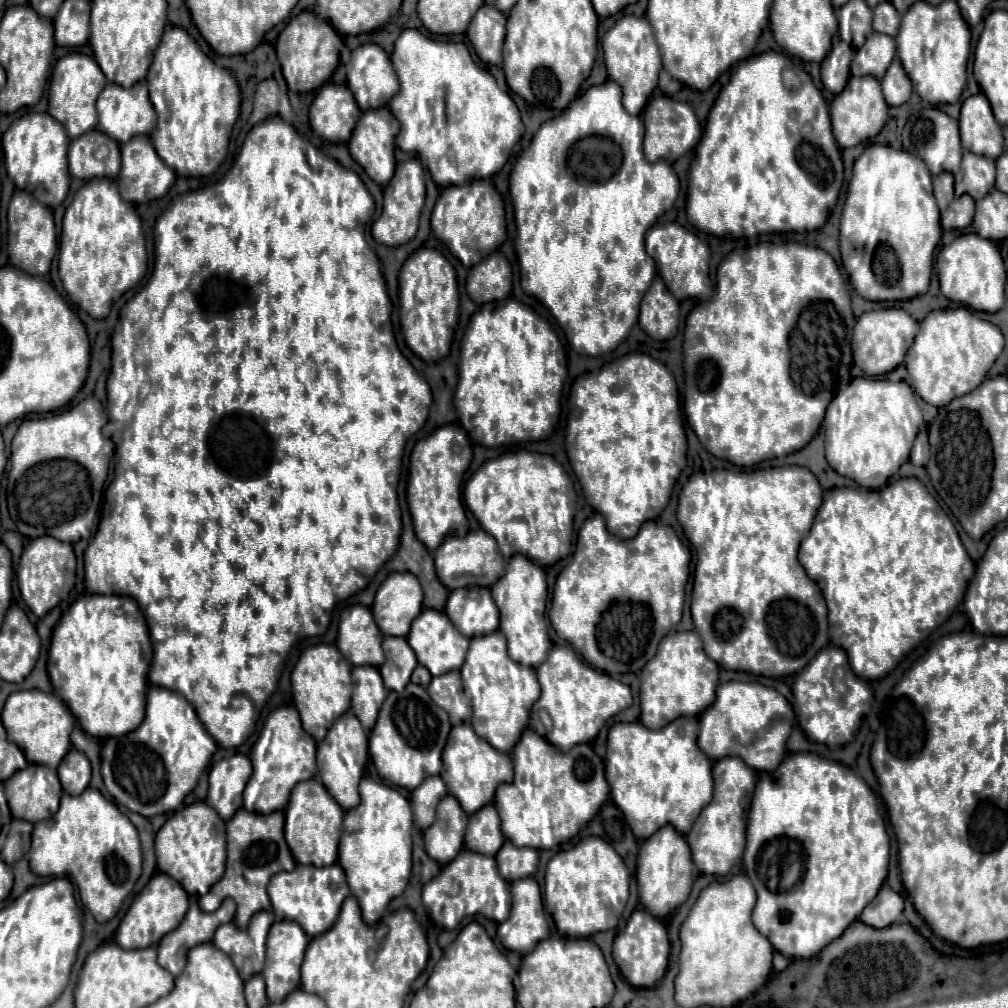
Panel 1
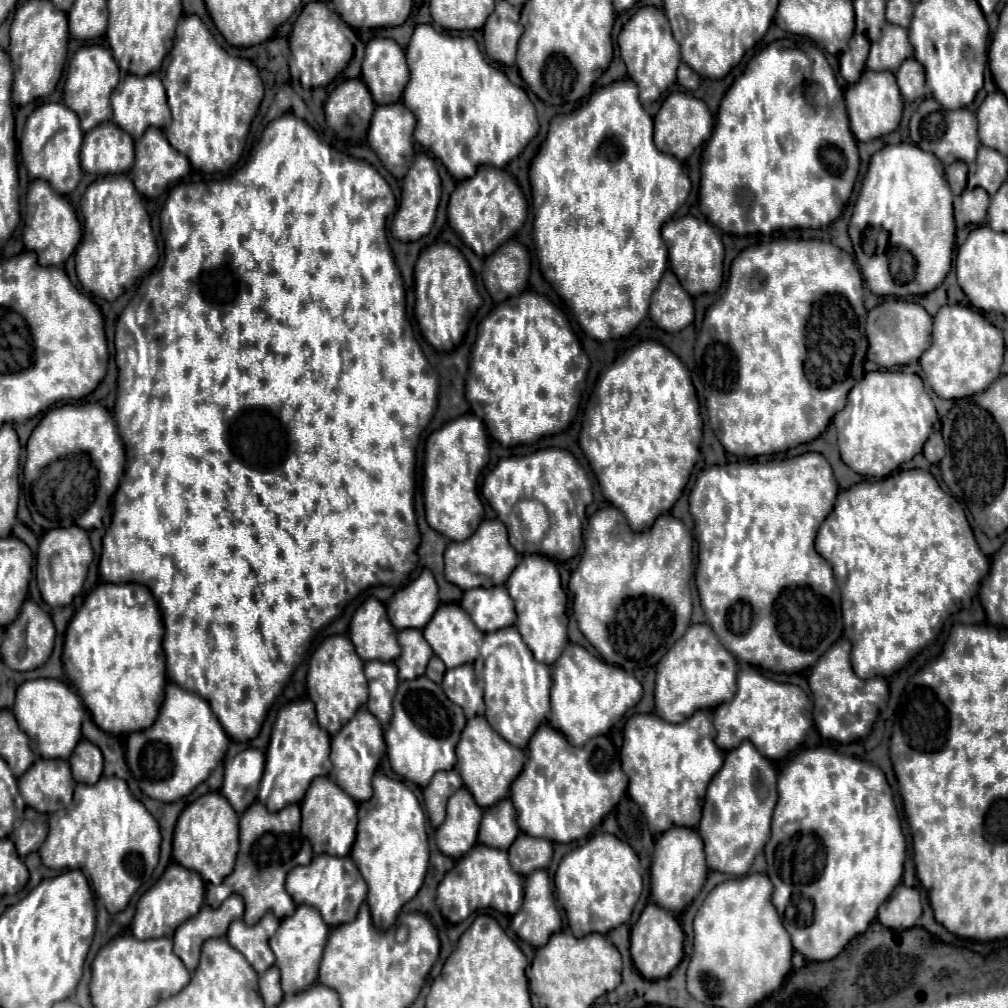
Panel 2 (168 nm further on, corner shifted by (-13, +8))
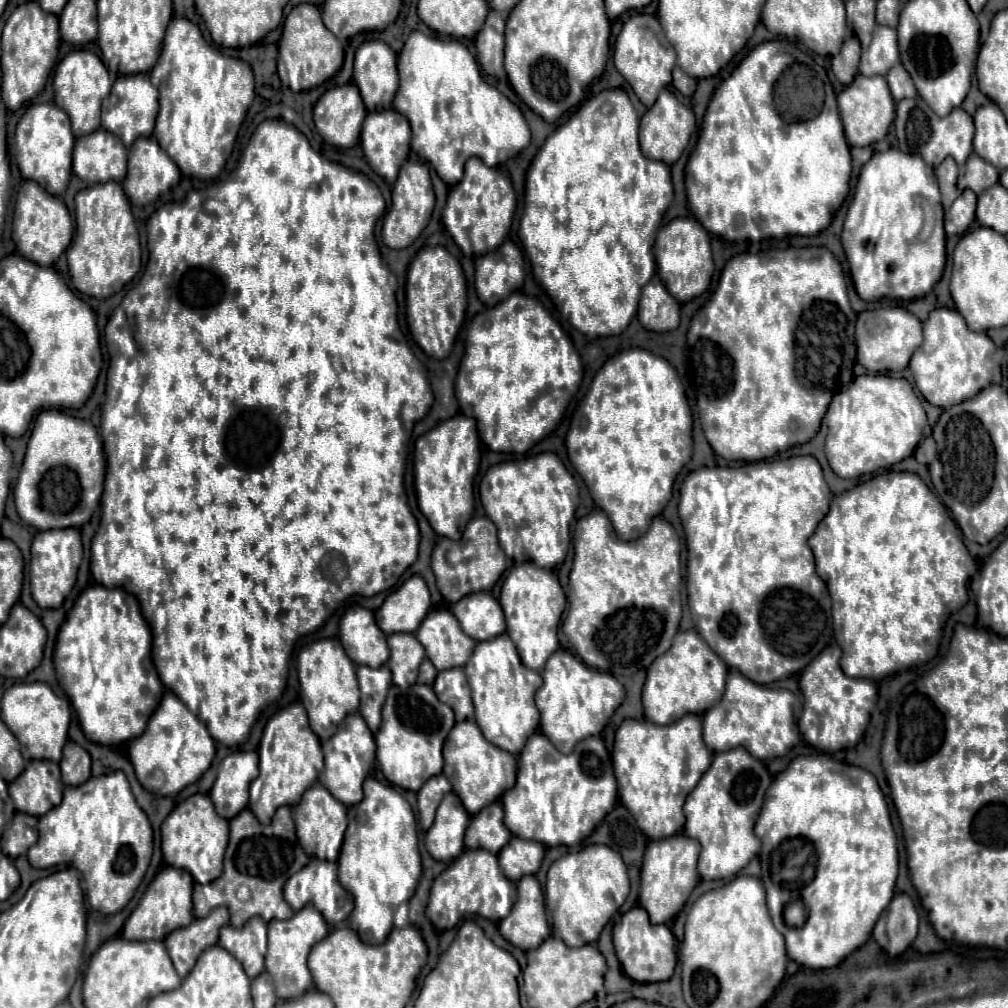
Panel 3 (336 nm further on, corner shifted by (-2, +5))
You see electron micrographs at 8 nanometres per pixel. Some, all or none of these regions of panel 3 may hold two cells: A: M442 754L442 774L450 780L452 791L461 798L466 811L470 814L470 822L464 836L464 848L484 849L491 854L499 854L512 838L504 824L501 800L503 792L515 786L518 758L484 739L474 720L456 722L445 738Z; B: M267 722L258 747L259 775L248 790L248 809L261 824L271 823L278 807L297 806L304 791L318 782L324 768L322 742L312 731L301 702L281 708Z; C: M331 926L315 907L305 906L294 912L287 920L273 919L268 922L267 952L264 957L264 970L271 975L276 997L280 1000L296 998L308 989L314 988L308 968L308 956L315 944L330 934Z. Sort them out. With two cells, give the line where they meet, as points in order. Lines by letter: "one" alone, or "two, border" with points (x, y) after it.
A: two, border (500, 801), (487, 803), (470, 816)
B: one
C: one

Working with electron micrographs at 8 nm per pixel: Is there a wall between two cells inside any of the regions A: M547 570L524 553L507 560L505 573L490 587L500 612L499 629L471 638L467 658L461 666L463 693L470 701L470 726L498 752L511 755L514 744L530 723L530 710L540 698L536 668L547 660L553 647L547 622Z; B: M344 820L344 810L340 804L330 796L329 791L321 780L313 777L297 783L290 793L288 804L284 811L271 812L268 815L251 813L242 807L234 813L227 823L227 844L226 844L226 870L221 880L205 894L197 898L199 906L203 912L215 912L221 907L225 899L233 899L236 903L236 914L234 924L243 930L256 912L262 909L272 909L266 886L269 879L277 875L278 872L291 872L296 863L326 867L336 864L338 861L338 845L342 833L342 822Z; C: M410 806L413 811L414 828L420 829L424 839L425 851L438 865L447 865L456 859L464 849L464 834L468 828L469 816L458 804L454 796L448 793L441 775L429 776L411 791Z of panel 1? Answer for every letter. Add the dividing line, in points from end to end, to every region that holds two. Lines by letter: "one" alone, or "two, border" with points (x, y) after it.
A: two, border (500, 629), (505, 638), (508, 655), (512, 659), (535, 669)
B: two, border (284, 811), (283, 836), (295, 863)
C: two, border (448, 793), (437, 804), (433, 821), (421, 832)

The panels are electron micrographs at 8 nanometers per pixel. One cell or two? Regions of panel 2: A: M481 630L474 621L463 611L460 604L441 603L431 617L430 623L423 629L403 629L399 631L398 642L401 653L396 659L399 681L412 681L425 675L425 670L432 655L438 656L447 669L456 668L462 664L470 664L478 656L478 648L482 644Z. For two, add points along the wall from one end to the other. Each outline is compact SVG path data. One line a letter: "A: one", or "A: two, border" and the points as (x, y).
A: two, border (422, 629), (422, 635), (431, 647), (433, 654)

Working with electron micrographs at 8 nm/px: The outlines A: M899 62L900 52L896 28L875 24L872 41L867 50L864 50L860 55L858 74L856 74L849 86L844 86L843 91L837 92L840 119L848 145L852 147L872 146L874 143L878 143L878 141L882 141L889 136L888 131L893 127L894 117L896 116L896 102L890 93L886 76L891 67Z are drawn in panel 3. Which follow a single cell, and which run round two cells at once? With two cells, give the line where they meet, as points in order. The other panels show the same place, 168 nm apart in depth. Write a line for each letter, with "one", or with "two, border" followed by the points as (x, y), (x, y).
A: two, border (858, 74), (872, 75), (885, 76)

